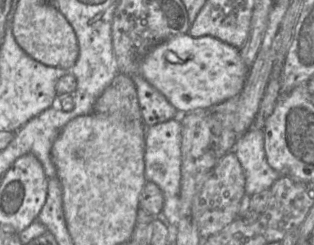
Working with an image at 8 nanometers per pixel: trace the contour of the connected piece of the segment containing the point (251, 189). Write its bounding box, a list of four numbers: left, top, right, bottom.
[233,127,281,196]

